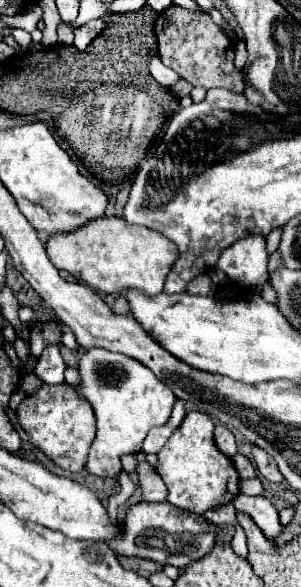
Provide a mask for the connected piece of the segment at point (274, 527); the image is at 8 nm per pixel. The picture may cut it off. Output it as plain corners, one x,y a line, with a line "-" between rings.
240,493
234,501
234,507
248,513
252,517
252,521
262,529
266,539
276,541
278,535
282,533
282,525
280,525
280,519
278,519
278,509
266,497
262,497
262,495
248,497
248,495

